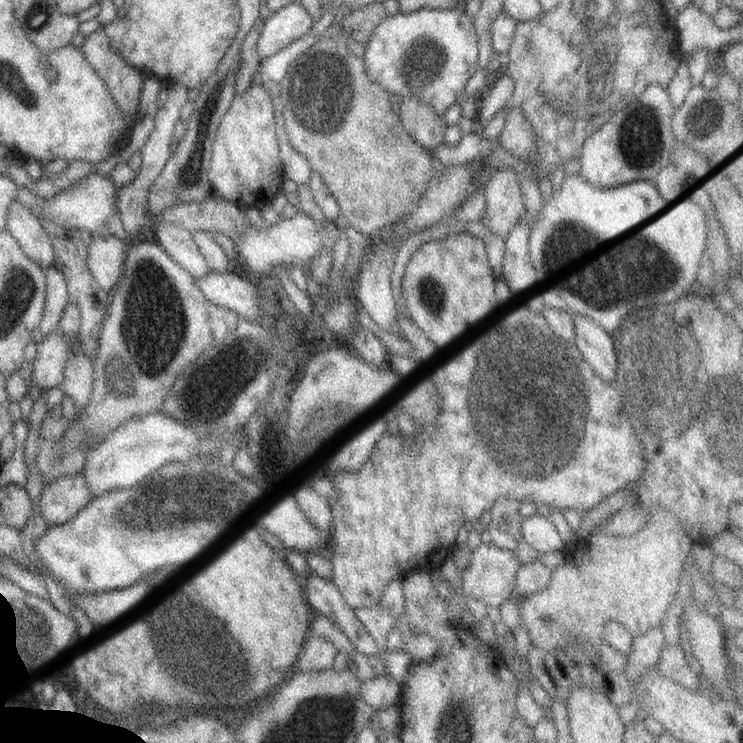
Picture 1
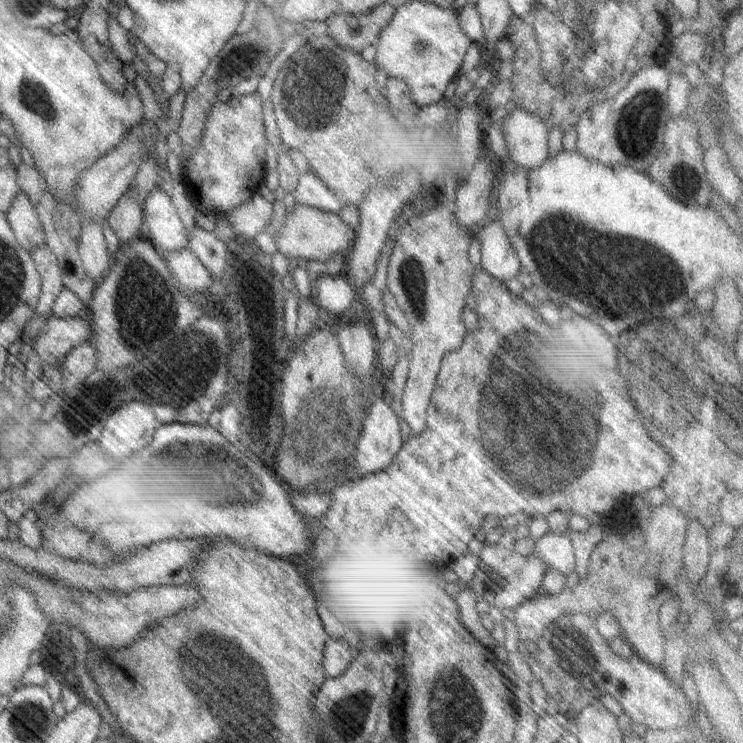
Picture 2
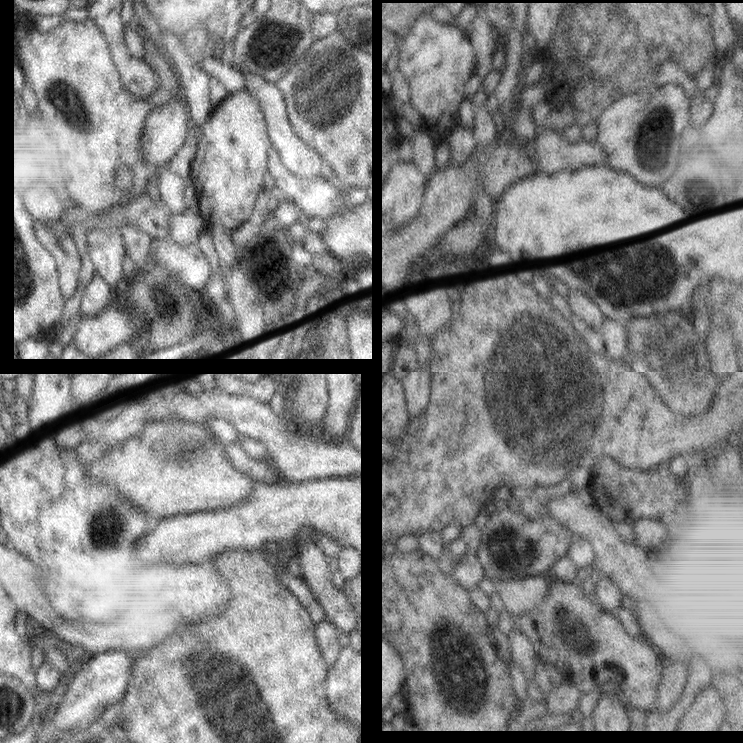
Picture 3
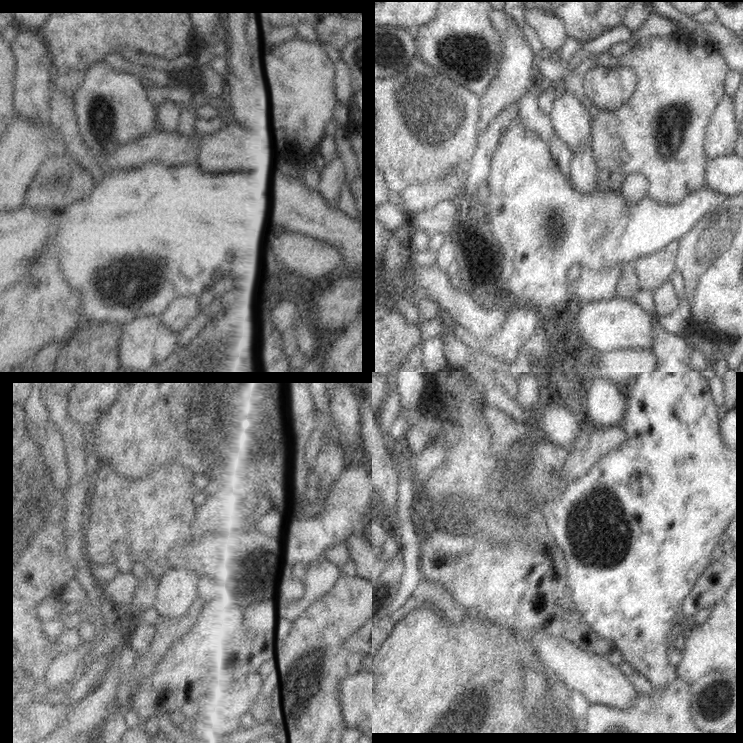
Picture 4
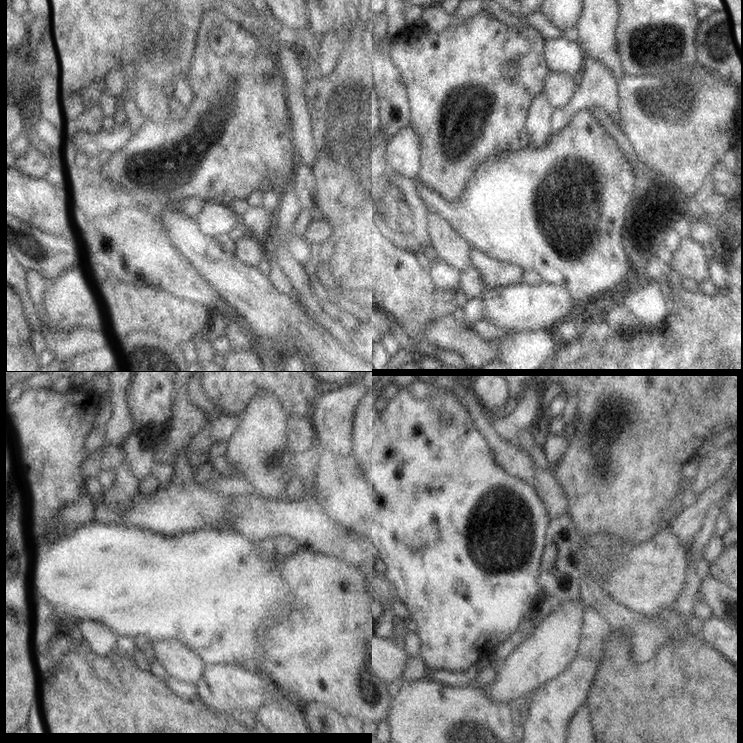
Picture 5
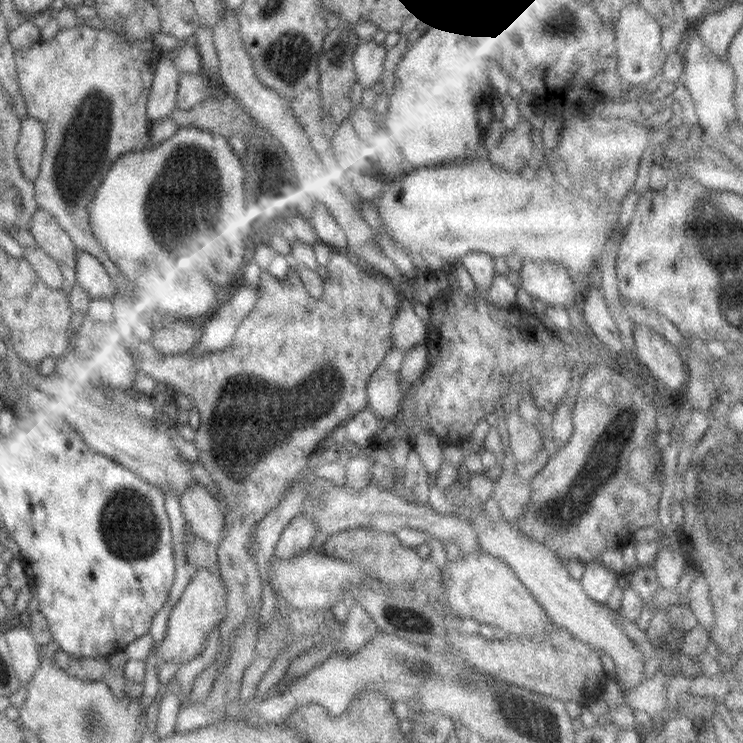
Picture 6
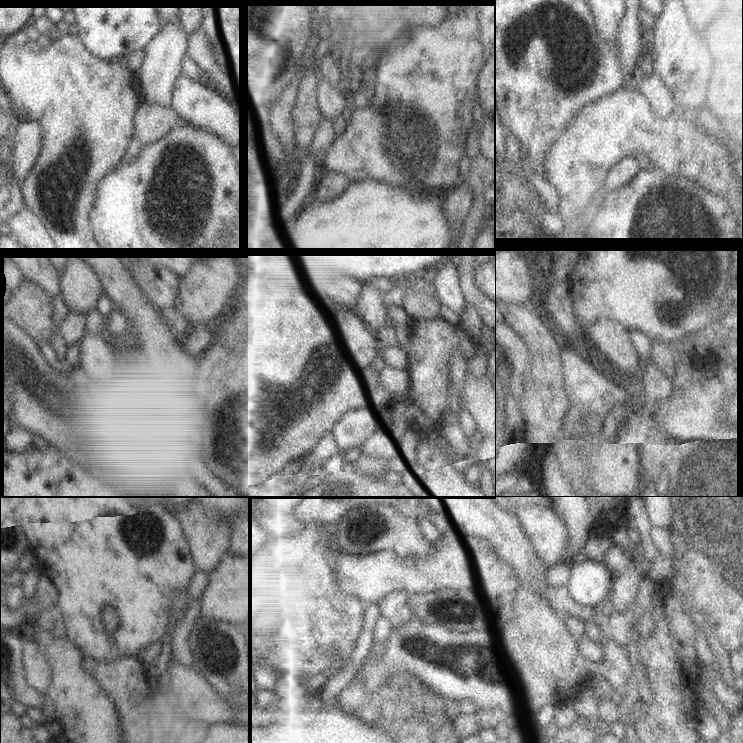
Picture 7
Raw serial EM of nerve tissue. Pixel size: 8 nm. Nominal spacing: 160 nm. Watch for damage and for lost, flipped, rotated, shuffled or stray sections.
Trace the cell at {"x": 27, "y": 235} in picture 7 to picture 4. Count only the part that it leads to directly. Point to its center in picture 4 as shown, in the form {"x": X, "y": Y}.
{"x": 653, "y": 272}

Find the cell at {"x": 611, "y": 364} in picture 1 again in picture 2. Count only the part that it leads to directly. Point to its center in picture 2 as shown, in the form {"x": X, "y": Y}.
{"x": 602, "y": 348}

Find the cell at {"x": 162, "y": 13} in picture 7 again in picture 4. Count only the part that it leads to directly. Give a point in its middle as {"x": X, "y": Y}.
{"x": 553, "y": 33}

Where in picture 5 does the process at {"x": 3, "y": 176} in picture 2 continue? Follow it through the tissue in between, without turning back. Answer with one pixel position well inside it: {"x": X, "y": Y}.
{"x": 402, "y": 151}

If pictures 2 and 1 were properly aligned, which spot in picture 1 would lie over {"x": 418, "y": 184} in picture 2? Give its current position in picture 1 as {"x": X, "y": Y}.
{"x": 429, "y": 198}

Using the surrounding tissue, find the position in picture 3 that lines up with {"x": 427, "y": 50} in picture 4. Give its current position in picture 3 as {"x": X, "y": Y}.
{"x": 321, "y": 35}

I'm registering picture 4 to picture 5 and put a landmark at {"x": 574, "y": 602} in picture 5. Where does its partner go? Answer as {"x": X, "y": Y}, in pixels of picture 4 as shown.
{"x": 524, "y": 596}

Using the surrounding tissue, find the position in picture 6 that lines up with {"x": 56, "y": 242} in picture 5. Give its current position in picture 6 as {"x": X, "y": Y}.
{"x": 408, "y": 613}

